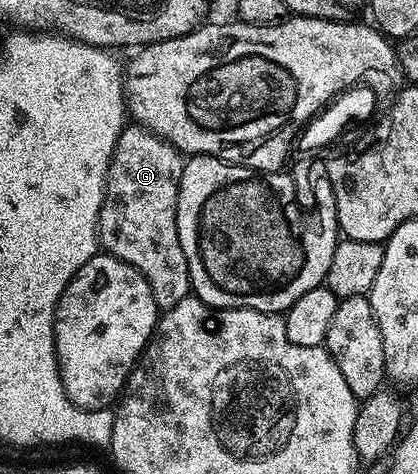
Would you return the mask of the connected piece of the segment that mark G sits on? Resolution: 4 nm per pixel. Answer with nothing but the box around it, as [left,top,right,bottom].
[99,124,192,311]

